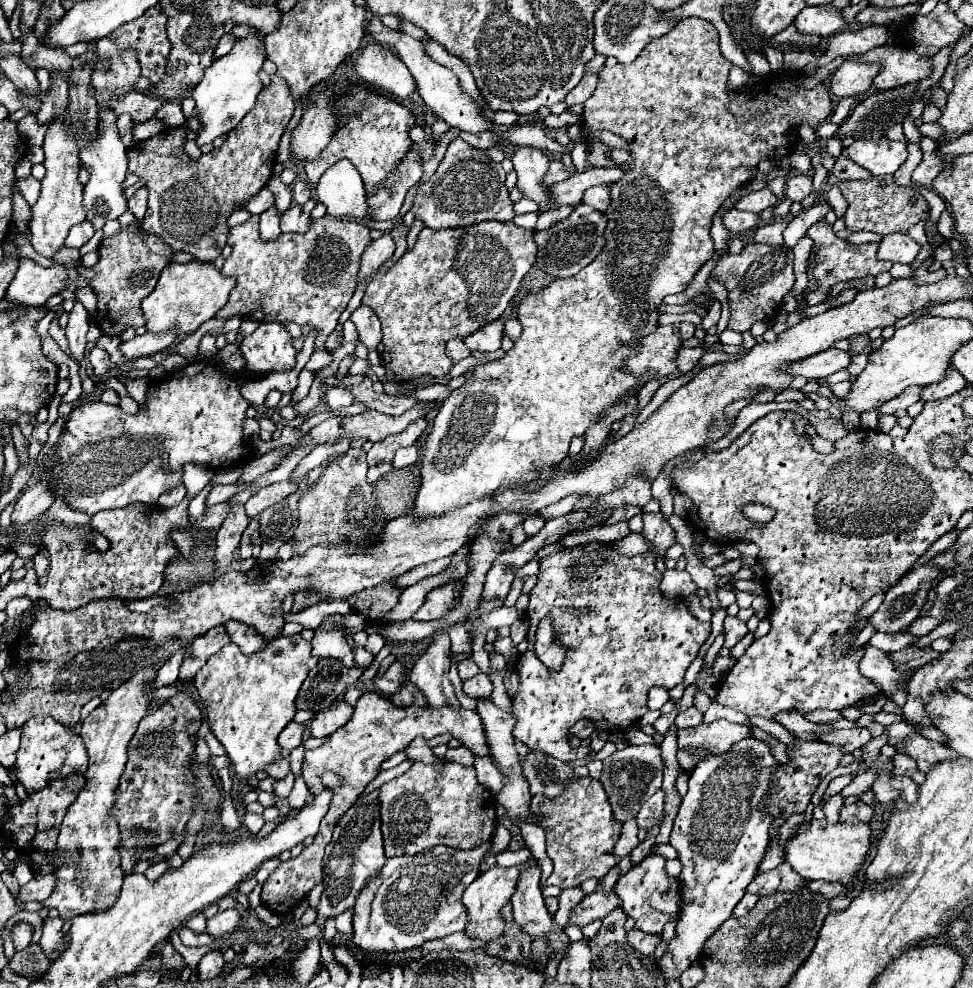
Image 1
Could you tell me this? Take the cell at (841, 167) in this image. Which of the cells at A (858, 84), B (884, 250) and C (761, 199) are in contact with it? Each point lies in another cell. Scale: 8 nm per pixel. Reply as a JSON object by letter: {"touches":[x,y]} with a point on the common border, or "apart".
{"A":"apart","B":"apart","C":"apart"}

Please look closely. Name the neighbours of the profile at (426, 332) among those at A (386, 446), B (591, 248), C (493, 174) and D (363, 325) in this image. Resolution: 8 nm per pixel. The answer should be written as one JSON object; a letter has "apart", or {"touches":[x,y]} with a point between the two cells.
{"A":"apart","B":{"touches":[537,248]},"C":{"touches":[467,226]},"D":{"touches":[377,318]}}

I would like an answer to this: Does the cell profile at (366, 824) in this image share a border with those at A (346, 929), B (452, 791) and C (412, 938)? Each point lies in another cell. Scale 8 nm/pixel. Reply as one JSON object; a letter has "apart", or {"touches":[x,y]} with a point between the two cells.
{"A":{"touches":[343,911]},"B":{"touches":[380,825]},"C":{"touches":[368,882]}}

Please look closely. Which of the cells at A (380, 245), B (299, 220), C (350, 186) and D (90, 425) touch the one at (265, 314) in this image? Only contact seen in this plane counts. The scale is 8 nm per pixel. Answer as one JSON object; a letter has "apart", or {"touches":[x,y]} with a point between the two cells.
{"A":{"touches":[359,262]},"B":{"touches":[299,232]},"C":{"touches":[333,216]},"D":{"touches":[273,321]}}

